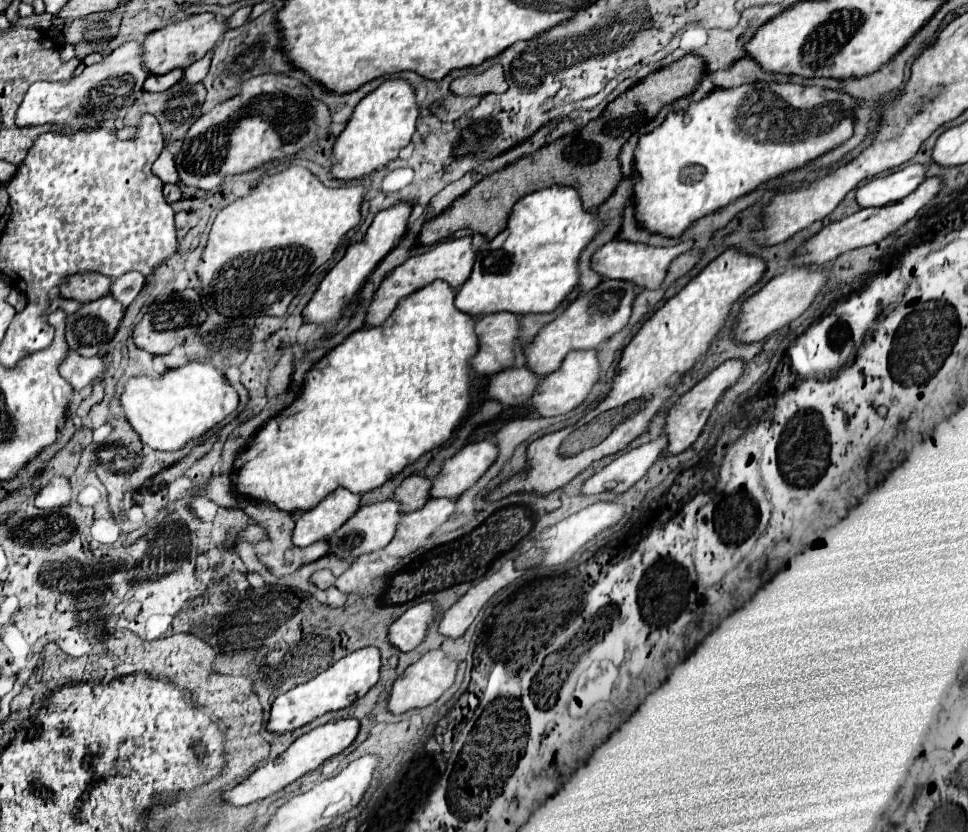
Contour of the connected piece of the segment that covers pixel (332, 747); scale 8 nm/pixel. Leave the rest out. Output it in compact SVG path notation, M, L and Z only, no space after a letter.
M341 718L337 722L327 722L321 724L317 728L313 728L311 732L299 736L279 758L269 760L267 764L263 764L261 768L257 768L245 782L241 782L239 786L235 786L233 790L227 790L223 794L223 798L235 806L243 806L243 804L251 804L255 800L263 800L279 790L283 790L287 784L291 784L293 780L305 776L307 772L319 768L325 760L329 760L331 756L343 752L359 734L359 720L355 718Z

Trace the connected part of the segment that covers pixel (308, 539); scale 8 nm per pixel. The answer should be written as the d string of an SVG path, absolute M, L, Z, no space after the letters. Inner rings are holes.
M337 488L315 508L297 516L293 542L297 546L309 546L321 538L331 536L331 532L341 528L359 510L359 506L361 494L353 494L347 488Z

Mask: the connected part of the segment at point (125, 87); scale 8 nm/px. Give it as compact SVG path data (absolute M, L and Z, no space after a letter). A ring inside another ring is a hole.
M139 40L125 42L111 56L103 58L103 62L87 66L81 76L75 76L69 82L31 84L17 110L17 124L37 126L45 122L57 122L57 124L75 124L77 130L83 130L87 126L111 130L115 128L117 120L123 120L147 76L149 74L143 68L143 42Z

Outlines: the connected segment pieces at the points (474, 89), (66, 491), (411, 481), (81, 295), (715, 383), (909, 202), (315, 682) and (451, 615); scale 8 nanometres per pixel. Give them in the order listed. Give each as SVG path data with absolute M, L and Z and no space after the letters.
M499 64L491 66L481 74L467 74L451 82L451 92L459 96L477 96L477 94L483 96L489 92L505 92L505 90L507 90L507 82L503 68Z
M53 478L35 498L35 506L43 510L63 508L71 502L71 482L67 478Z
M413 474L403 480L393 498L401 502L403 512L415 512L417 508L423 508L431 498L431 480L423 474Z
M99 272L73 274L61 284L61 296L73 298L79 302L91 302L91 300L111 294L111 284L113 284L113 280Z
M741 358L727 360L725 364L721 364L719 368L715 368L705 380L701 380L693 390L689 390L689 392L671 408L671 412L669 412L669 416L667 416L667 428L665 428L665 434L669 436L669 448L667 448L665 454L677 454L677 452L689 448L689 446L697 440L697 436L699 436L701 430L705 428L705 424L707 424L707 420L709 420L713 408L717 406L719 398L723 396L723 392L725 392L729 386L733 386L733 384L745 374L745 366L747 366L747 364L745 364Z
M933 176L927 178L915 192L911 192L907 198L893 202L893 204L885 204L885 206L877 206L877 208L863 208L857 214L833 222L827 228L823 228L819 234L815 234L813 238L809 238L809 242L797 252L797 262L807 262L807 264L825 264L829 260L835 260L839 254L851 250L851 248L859 248L859 246L867 246L867 244L877 244L883 238L895 234L901 226L905 226L925 204L929 204L943 188L943 178Z
M367 646L367 648L347 654L345 658L337 660L331 668L327 668L325 672L315 676L313 680L299 684L295 688L291 688L289 692L285 692L283 696L279 696L275 700L275 704L271 706L271 718L269 718L267 730L277 732L277 734L287 732L287 730L295 730L295 728L305 726L311 720L327 714L327 712L341 710L341 708L349 706L357 698L365 696L371 686L377 684L379 670L381 670L381 654L375 646Z
M509 560L497 574L485 578L475 588L471 588L459 602L455 602L445 614L439 624L439 632L449 638L459 638L465 634L465 630L475 620L477 612L483 608L483 604L501 588L517 580L523 572L515 568L515 562Z

